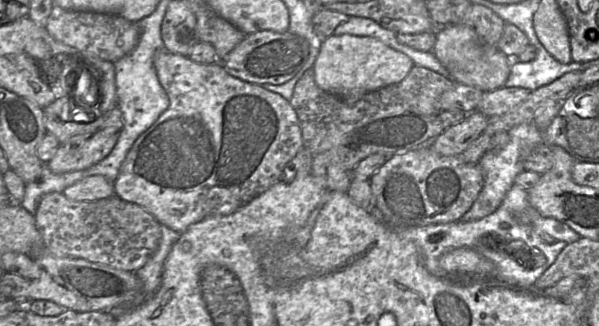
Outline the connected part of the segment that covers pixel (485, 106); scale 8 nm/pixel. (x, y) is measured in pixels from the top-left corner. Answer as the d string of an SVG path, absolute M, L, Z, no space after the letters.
M502 87L483 93L476 111L487 117L501 115L521 103L530 91L519 87Z

